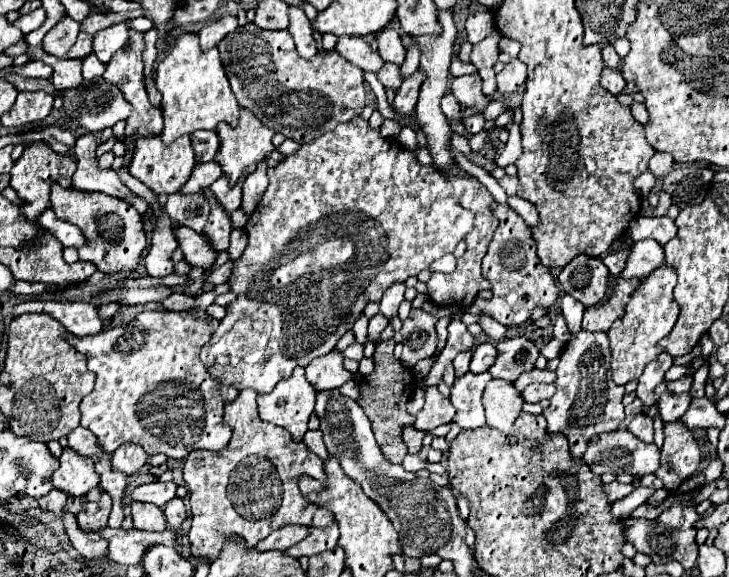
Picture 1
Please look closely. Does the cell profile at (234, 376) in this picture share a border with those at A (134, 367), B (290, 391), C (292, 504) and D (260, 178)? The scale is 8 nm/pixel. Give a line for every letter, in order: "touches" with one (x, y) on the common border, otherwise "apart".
A: touches (208, 368)
B: touches (280, 380)
C: touches (250, 389)
D: touches (264, 191)

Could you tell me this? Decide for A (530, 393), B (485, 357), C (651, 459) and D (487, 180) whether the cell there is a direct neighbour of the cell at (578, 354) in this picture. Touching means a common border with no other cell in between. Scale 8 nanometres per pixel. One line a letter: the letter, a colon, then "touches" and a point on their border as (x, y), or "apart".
A: touches (554, 391)
B: apart
C: touches (595, 436)
D: apart

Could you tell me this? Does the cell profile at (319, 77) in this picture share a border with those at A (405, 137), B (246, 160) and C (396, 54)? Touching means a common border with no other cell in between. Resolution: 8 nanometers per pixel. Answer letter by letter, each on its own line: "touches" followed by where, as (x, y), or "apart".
A: apart
B: touches (259, 119)
C: apart

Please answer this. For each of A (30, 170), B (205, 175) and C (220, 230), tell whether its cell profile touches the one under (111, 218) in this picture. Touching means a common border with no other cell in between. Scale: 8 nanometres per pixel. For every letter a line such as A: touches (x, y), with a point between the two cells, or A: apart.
A: touches (50, 191)
B: apart
C: apart

